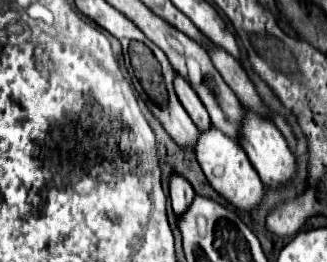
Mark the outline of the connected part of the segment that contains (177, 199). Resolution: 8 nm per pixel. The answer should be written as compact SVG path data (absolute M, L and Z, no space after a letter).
M171 171L169 197L171 197L171 205L173 205L175 215L181 215L189 207L189 203L193 201L193 195L195 195L195 191L193 191L191 183L183 175L179 175L177 171Z

